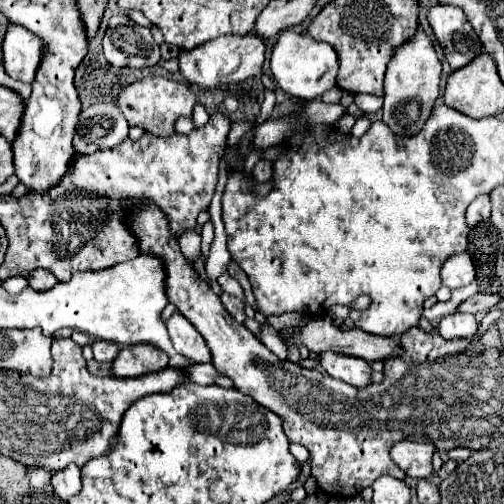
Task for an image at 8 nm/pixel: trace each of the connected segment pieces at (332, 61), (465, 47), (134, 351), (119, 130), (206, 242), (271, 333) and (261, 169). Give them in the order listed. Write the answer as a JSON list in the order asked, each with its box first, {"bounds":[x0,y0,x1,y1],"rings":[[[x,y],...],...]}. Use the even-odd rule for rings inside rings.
[{"bounds":[271,32,337,100],"rings":[[[283,32],[271,52],[271,72],[277,84],[291,96],[299,100],[315,100],[323,92],[331,90],[337,82],[337,52],[333,50],[331,44],[327,42],[317,42],[307,34],[297,34],[297,32]]]},{"bounds":[427,4,483,70],"rings":[[[439,4],[429,10],[427,18],[453,70],[467,66],[483,52],[483,44],[473,34],[461,8]]]},{"bounds":[111,346,169,378],"rings":[[[129,346],[121,348],[117,358],[111,364],[111,376],[115,378],[137,378],[153,372],[165,370],[169,360],[161,350],[153,350],[153,346]]]},{"bounds":[73,102,129,154],"rings":[[[115,102],[91,104],[81,110],[73,148],[79,154],[93,154],[97,150],[115,148],[129,134],[129,122],[121,114]]]},{"bounds":[201,220,214,259],"rings":[[[209,220],[209,222],[203,225],[201,233],[201,254],[206,259],[209,256],[209,251],[213,240],[214,240],[214,226],[211,220]]]},{"bounds":[259,322,287,360],"rings":[[[267,322],[261,324],[259,340],[261,340],[277,358],[281,358],[281,360],[287,358],[287,344],[285,344],[285,340],[281,338],[281,334],[279,334],[271,324],[267,324]]]},{"bounds":[253,160,273,182],"rings":[[[259,160],[253,168],[253,176],[257,182],[267,182],[273,176],[273,162],[271,160]]]}]

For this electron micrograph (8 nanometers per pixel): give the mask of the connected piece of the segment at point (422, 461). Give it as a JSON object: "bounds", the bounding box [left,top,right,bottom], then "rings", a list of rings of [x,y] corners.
{"bounds":[391,442,435,478],"rings":[[[397,442],[391,448],[391,458],[407,476],[429,478],[429,474],[433,472],[433,466],[431,466],[433,452],[435,452],[433,444]]]}

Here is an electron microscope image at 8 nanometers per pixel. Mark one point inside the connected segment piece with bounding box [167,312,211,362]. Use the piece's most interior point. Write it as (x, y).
(187, 341)

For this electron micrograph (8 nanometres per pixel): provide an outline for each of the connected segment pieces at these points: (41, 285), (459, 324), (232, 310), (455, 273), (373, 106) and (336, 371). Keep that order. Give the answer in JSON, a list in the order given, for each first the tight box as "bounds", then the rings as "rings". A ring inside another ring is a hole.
[{"bounds":[27,268,59,292],"rings":[[[37,268],[37,270],[33,270],[33,274],[27,276],[27,282],[29,282],[29,286],[33,290],[41,290],[43,292],[43,290],[49,290],[51,286],[55,286],[59,280],[55,278],[55,274],[51,270]]]},{"bounds":[439,312,477,338],"rings":[[[455,312],[455,314],[445,316],[439,322],[439,332],[445,338],[465,338],[465,336],[471,336],[475,330],[477,330],[477,322],[473,314]]]},{"bounds":[219,292,245,324],"rings":[[[223,292],[219,298],[221,298],[221,304],[225,306],[225,310],[229,312],[229,316],[233,316],[237,322],[243,324],[245,312],[243,312],[243,302],[241,302],[241,298],[231,296],[231,294],[225,294],[225,292]]]},{"bounds":[441,252,475,290],"rings":[[[461,252],[461,254],[453,254],[441,270],[441,278],[443,284],[449,286],[451,290],[467,286],[475,280],[475,262],[471,258],[469,252]]]},{"bounds":[355,94,383,114],"rings":[[[357,94],[357,96],[355,96],[355,104],[357,104],[357,108],[359,108],[361,112],[371,114],[371,112],[381,110],[383,98],[377,98],[377,96],[371,96],[371,94]]]},{"bounds":[319,354,373,388],"rings":[[[321,354],[319,358],[329,376],[347,382],[353,388],[367,388],[371,384],[373,368],[367,360],[345,354]]]}]

